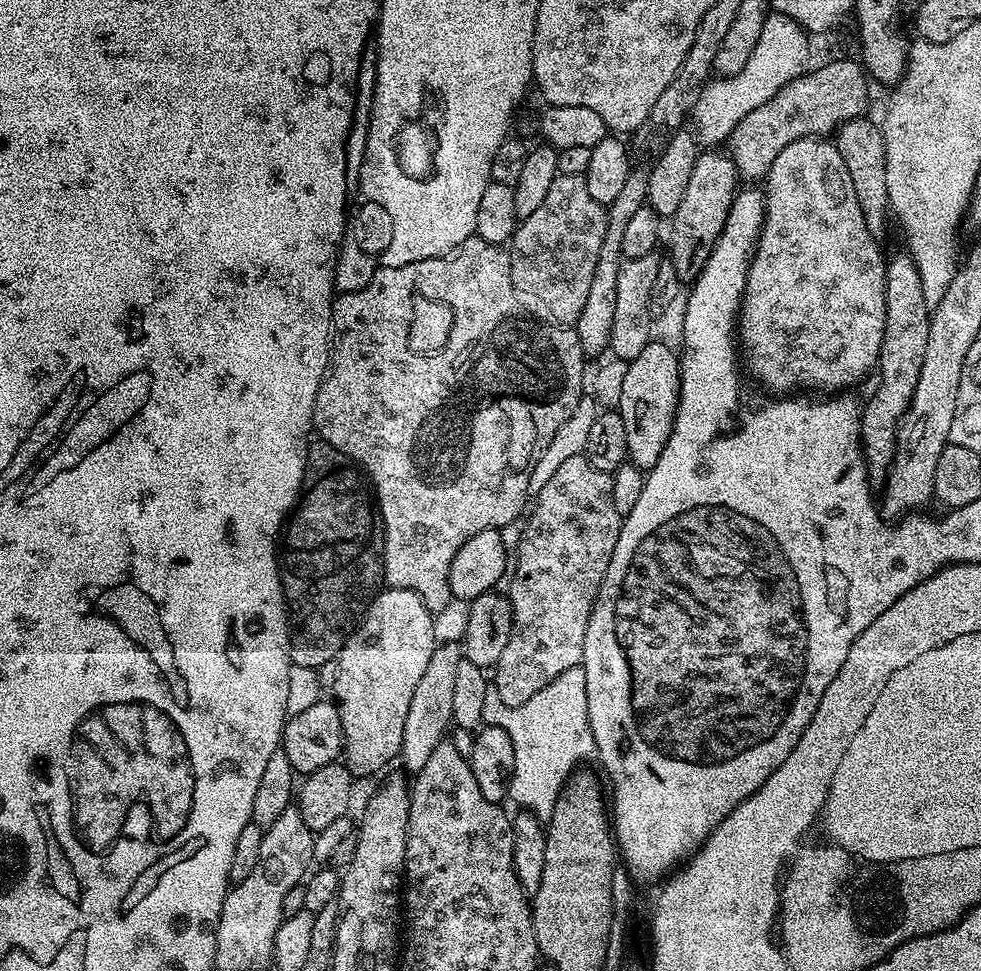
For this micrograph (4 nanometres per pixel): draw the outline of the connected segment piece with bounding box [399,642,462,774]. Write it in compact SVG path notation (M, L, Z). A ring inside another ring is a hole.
M437 643L434 654L430 654L430 663L426 665L426 674L418 681L414 690L414 698L410 702L410 710L406 713L406 726L402 726L402 746L399 759L412 774L420 772L422 766L434 754L434 746L442 742L450 732L452 715L454 714L454 674L458 670L458 662L462 659L462 648L459 643Z

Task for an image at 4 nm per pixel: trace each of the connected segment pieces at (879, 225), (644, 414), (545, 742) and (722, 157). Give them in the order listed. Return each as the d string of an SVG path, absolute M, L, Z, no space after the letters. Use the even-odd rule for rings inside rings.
M869 118L851 120L840 125L834 133L834 143L838 154L842 154L842 162L846 162L846 170L850 174L850 182L854 186L854 194L858 194L858 206L862 210L862 218L866 218L866 230L870 230L870 238L884 242L888 236L888 216L890 220L890 205L886 190L886 142L884 129Z
M659 338L648 341L647 346L638 354L638 358L630 361L626 370L626 378L622 383L622 396L618 411L626 426L626 446L628 460L642 469L653 468L666 446L676 421L676 409L680 407L680 356L672 353Z
M577 666L558 674L558 678L538 690L530 702L522 702L517 708L507 708L498 698L496 687L490 686L482 714L485 725L493 724L506 730L510 742L514 742L514 774L508 800L516 803L517 809L541 818L549 817L570 775L583 765L580 764L583 760L596 756L586 706L586 670Z
M704 150L694 162L690 183L678 210L670 218L672 224L672 256L670 263L681 282L695 281L696 275L706 266L718 238L728 221L730 206L738 191L736 163L724 150ZM721 151L721 152L720 152ZM688 280L688 281L687 281Z

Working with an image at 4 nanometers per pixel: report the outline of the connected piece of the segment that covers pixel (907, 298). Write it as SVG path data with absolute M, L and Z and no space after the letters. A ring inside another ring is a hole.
M907 251L887 257L886 270L886 330L882 334L882 350L878 361L880 381L872 392L868 404L863 405L860 416L860 443L864 446L864 462L873 481L888 479L888 467L896 453L896 435L900 420L906 414L918 387L918 374L926 359L926 346L930 342L930 309L922 295L922 278L918 266Z

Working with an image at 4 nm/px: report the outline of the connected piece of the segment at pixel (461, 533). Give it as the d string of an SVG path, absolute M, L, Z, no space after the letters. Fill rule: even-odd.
M473 234L446 256L426 258L397 268L377 267L375 271L369 275L363 288L339 293L333 299L334 335L330 340L330 367L320 383L312 423L315 431L320 431L321 438L332 447L329 449L363 460L376 477L384 515L388 520L383 583L390 588L414 590L414 594L422 598L428 612L439 614L446 611L448 603L454 600L450 590L450 562L454 562L454 554L458 554L462 542L474 538L474 534L482 534L482 530L487 528L499 530L521 519L530 500L530 474L538 458L542 458L542 450L546 450L550 438L554 438L554 430L558 430L558 426L566 422L570 414L574 414L574 406L578 406L581 396L585 395L586 360L575 327L561 326L555 322L543 324L540 320L531 320L520 309L522 300L512 281L511 255L501 245L486 242L481 236Z

